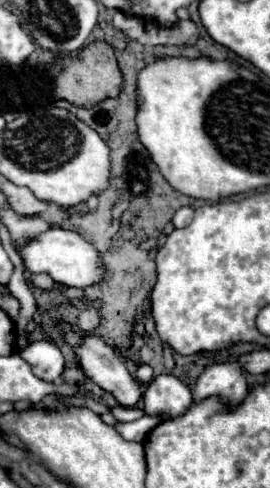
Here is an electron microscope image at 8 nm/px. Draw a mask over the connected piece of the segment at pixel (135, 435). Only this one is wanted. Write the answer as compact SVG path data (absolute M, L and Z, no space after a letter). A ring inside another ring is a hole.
M145 415L145 417L141 417L141 419L133 421L133 423L117 423L115 429L119 431L119 435L121 435L123 439L127 439L127 441L141 441L141 443L143 443L143 441L145 441L145 435L147 435L153 427L157 427L161 421L163 421L161 415Z

